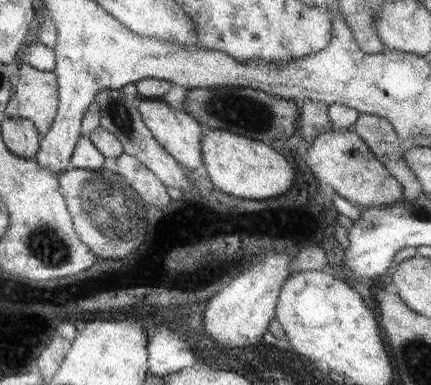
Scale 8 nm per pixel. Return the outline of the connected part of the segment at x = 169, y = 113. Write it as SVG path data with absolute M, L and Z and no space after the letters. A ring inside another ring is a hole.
M137 99L137 109L143 123L155 139L179 162L184 168L194 172L199 166L203 166L203 153L201 153L201 140L203 140L203 127L199 122L187 114L187 112L173 111L162 99Z

